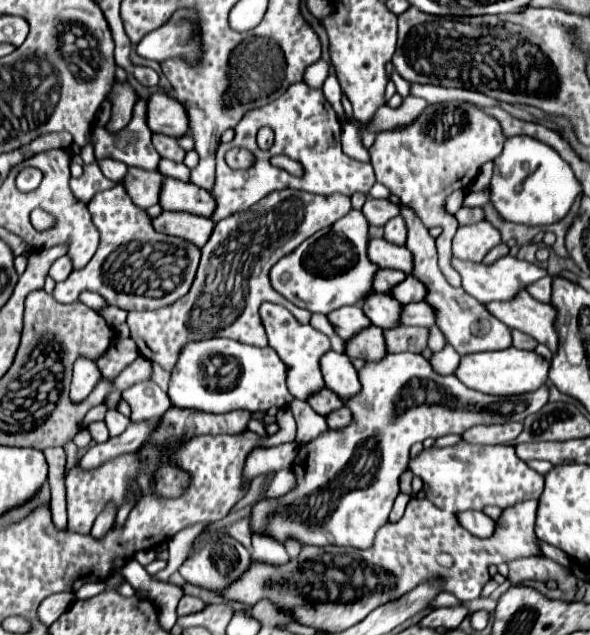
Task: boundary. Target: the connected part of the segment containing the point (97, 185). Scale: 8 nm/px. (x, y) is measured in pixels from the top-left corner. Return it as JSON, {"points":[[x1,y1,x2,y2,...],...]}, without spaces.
{"points":[[97,162,87,164,85,172,83,172,83,176,79,180,71,179,70,181,70,188,73,194,85,203,88,203,96,193,114,186,115,182,103,176,103,172,99,170]]}

